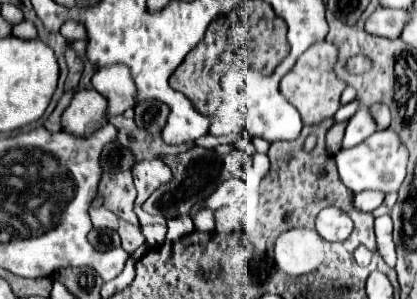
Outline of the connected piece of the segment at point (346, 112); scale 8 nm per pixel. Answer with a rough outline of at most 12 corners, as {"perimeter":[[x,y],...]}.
{"perimeter":[[358,102],[340,106],[334,122],[352,118],[358,110]]}

